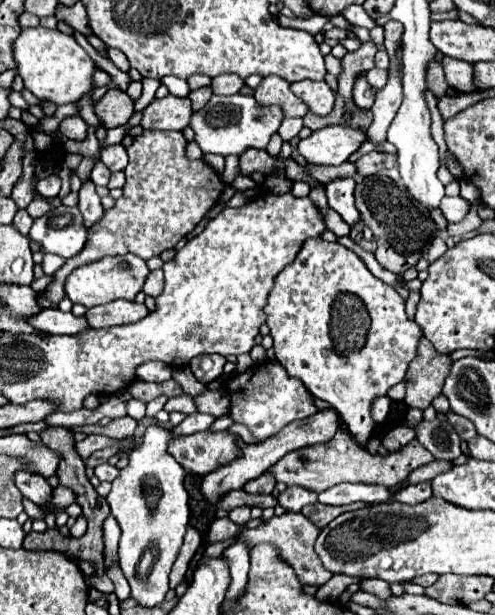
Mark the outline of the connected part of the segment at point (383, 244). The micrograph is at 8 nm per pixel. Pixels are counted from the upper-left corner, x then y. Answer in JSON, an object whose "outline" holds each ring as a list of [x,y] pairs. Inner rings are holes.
{"outline":[[[363,177],[357,179],[355,185],[355,207],[361,213],[363,223],[373,231],[377,251],[375,257],[379,265],[395,275],[403,275],[409,267],[413,267],[421,255],[429,249],[433,233],[437,235],[437,227],[429,215],[429,211],[423,211],[415,199],[407,193],[405,185],[401,181],[393,181],[389,177]]]}

